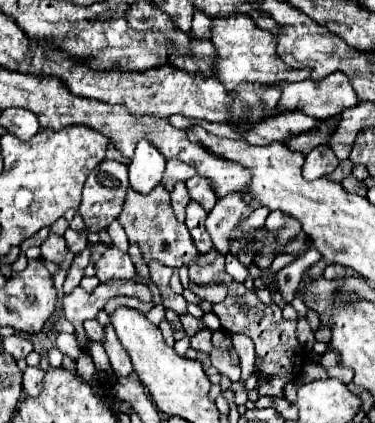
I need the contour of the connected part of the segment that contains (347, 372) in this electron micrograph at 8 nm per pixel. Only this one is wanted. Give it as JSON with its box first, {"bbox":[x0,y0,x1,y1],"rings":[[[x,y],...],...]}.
{"bbox":[327,364,354,384],"rings":[[[336,364],[335,366],[327,369],[327,374],[329,378],[336,378],[339,379],[340,382],[348,384],[348,382],[352,380],[352,376],[354,376],[354,370],[350,370],[350,368],[342,366],[342,364]]]}

